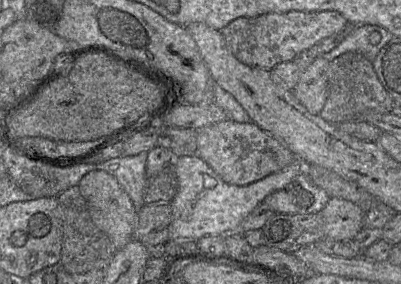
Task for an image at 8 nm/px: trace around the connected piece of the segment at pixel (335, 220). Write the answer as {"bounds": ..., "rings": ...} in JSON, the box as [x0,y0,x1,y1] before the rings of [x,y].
{"bounds":[319,197,364,240],"rings":[[[331,197],[319,214],[327,238],[351,240],[363,228],[364,210],[355,203],[339,197]]]}

